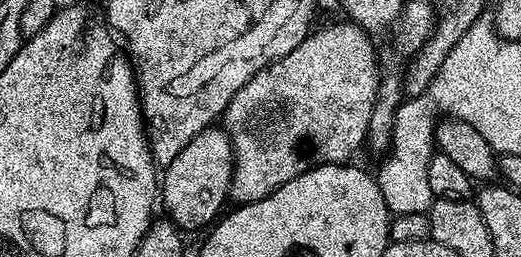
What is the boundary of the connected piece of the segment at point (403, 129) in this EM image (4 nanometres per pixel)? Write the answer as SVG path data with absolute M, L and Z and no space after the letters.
M429 86L422 96L414 97L415 102L424 102L424 110L428 110L428 122L400 122L399 112L395 112L392 142L388 157L376 171L376 179L383 200L386 201L389 213L393 215L412 215L427 213L433 204L427 179L427 169L432 155L435 153L436 123L444 116L444 106L436 106L436 98L432 98L432 87Z

